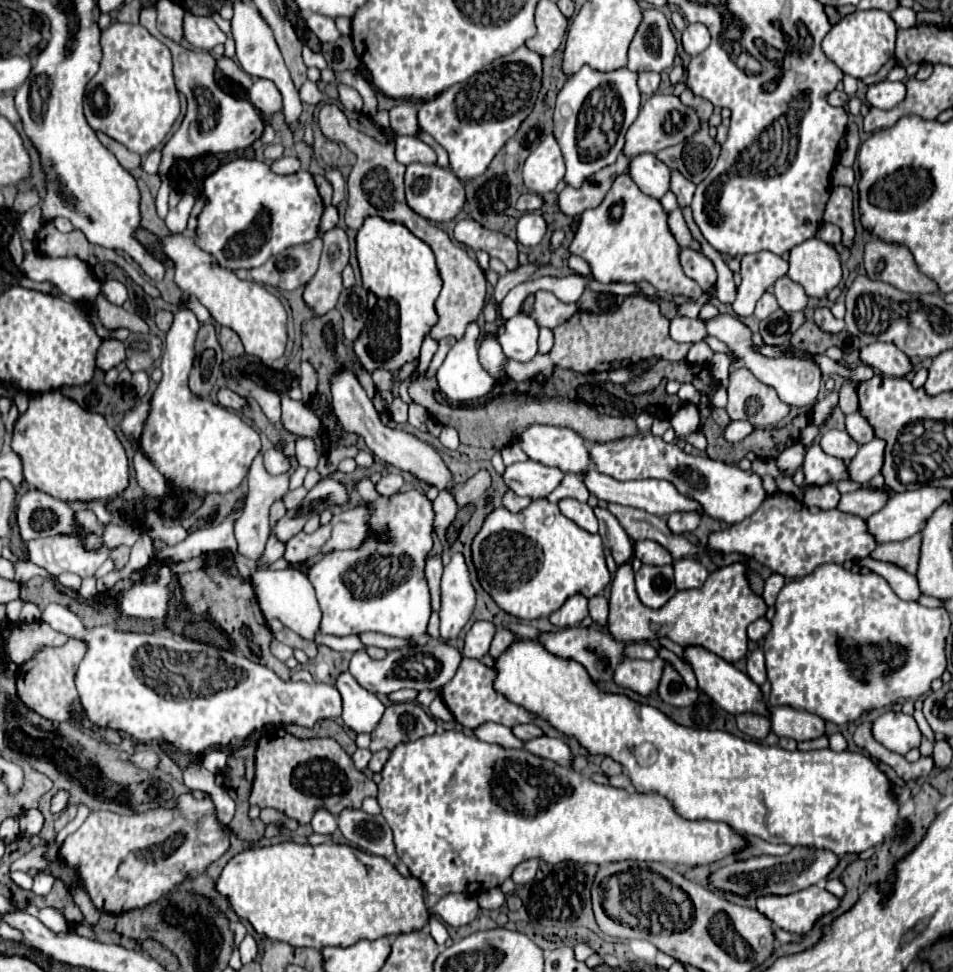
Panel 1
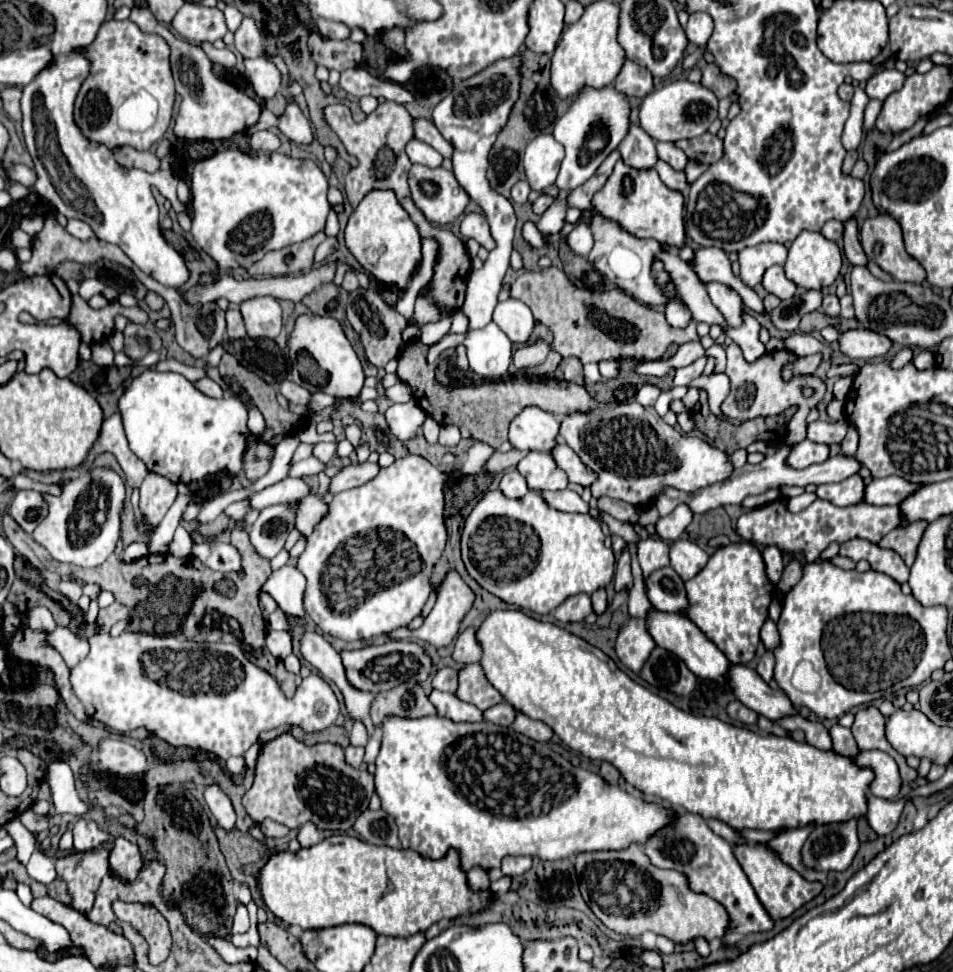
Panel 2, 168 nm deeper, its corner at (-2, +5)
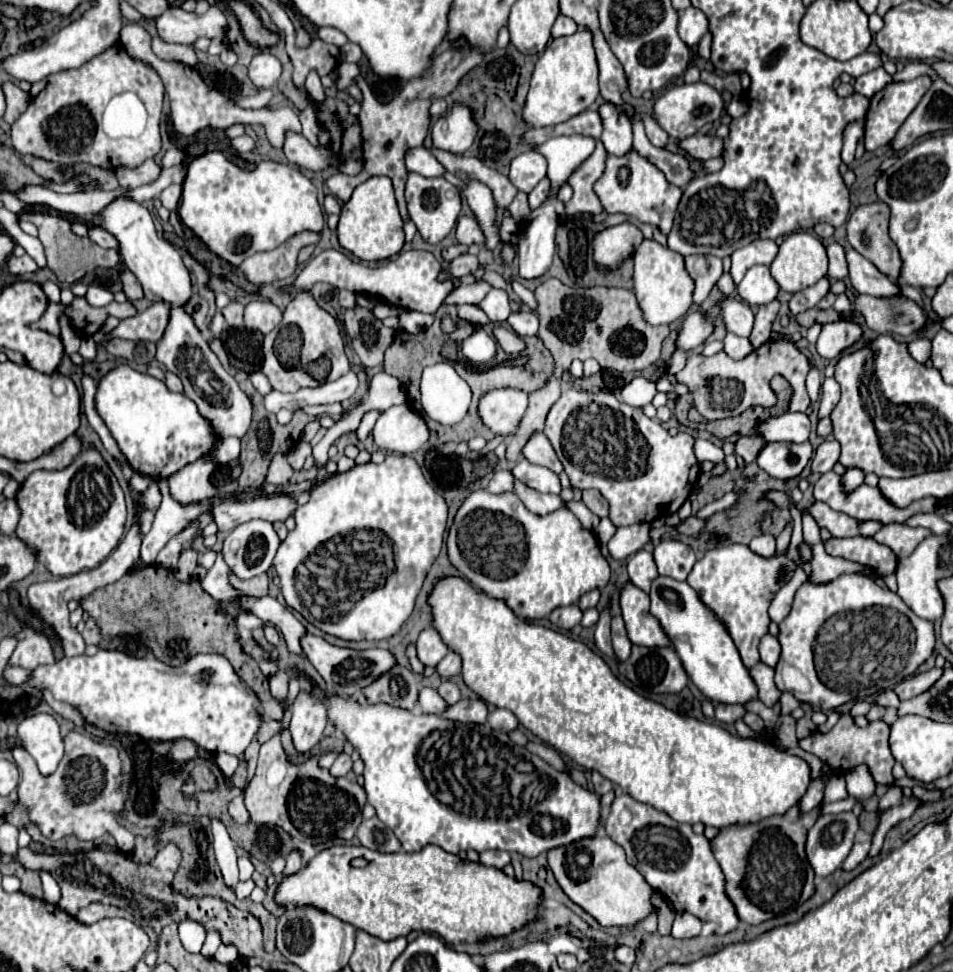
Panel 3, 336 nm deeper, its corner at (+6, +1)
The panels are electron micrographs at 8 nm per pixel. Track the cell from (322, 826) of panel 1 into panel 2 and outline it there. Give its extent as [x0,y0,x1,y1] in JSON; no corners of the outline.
[297,822,323,848]

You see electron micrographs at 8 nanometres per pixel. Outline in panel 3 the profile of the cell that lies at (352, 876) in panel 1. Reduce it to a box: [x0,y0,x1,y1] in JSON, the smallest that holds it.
[275,846,541,944]

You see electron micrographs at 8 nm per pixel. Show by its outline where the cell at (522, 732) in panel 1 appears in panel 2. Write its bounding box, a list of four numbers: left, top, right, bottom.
[483,702,515,726]

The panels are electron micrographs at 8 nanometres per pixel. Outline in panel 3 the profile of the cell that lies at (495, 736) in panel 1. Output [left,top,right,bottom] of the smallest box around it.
[419,688,449,714]

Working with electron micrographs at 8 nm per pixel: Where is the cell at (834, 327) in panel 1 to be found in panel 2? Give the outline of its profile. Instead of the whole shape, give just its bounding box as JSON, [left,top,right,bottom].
[823,294,839,316]

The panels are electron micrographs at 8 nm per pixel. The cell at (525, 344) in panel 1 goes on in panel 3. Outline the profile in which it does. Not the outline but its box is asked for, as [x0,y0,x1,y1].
[479,290,511,324]

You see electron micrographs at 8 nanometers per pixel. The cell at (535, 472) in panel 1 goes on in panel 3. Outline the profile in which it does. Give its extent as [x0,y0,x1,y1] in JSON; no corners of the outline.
[511,458,561,494]

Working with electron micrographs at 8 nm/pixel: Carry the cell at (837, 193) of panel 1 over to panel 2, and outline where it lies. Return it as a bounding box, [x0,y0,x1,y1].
[845,218,867,266]

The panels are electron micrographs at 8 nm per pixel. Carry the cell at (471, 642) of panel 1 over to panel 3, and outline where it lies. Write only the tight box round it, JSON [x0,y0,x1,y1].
[437,650,461,678]

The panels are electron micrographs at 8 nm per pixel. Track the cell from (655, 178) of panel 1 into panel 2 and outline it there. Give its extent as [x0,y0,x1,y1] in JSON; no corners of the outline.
[617,124,657,170]

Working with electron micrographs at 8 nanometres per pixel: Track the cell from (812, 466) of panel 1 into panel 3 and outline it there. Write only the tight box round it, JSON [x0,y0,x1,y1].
[757,442,813,480]

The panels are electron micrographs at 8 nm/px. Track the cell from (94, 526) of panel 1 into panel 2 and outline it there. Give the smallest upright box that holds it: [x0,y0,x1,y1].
[33,466,125,568]

